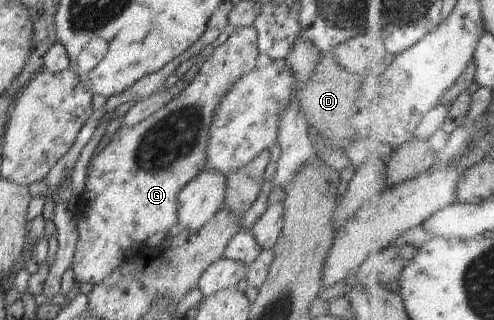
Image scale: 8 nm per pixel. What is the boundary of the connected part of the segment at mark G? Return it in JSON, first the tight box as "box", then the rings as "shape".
{"box":[71,27,258,286],"shape":[[[252,27],[230,29],[221,39],[219,46],[211,52],[205,63],[179,98],[173,98],[166,107],[159,110],[147,121],[135,127],[119,128],[103,152],[92,162],[88,169],[87,184],[79,200],[77,210],[73,211],[78,231],[78,242],[71,268],[79,283],[94,286],[103,282],[124,262],[129,255],[126,251],[133,242],[145,244],[149,236],[156,232],[170,232],[178,223],[177,198],[179,192],[193,178],[206,170],[206,151],[210,127],[215,110],[223,96],[231,89],[236,80],[256,67],[258,57],[258,33]]]}

